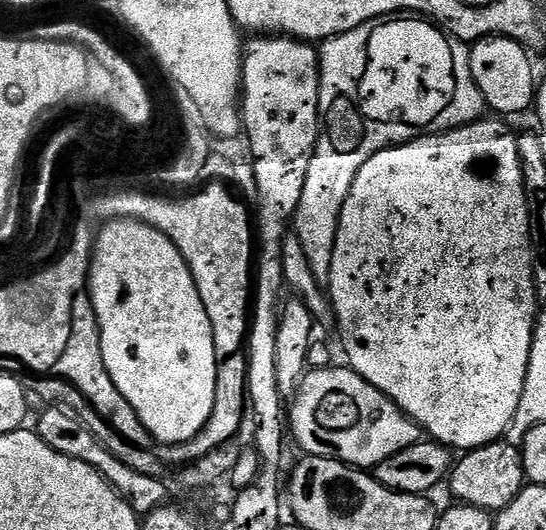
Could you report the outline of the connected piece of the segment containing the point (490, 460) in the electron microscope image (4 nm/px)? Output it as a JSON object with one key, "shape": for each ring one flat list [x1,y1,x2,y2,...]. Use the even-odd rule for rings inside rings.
{"shape":[[499,440,475,450,467,450,453,463,448,475,448,487,463,506,475,506,481,510,497,512,510,506,528,479,522,463,522,452,512,443]]}

